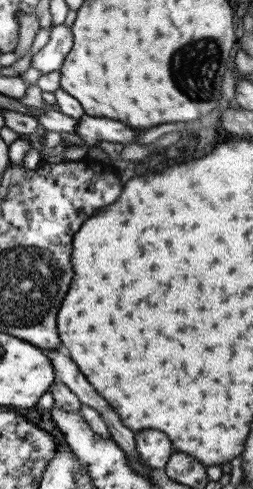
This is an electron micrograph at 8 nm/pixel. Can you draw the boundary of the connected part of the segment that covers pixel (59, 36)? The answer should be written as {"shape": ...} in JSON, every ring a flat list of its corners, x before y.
{"shape":[[64,23,54,25,49,30,49,41,36,55,32,55,31,67,43,75,59,70,72,47,72,29]]}

